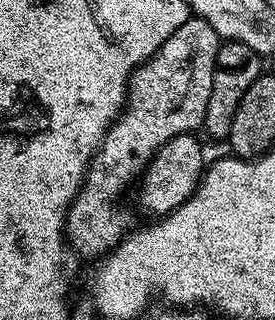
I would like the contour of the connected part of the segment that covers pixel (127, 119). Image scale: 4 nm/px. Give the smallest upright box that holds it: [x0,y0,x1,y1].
[66,17,220,260]

